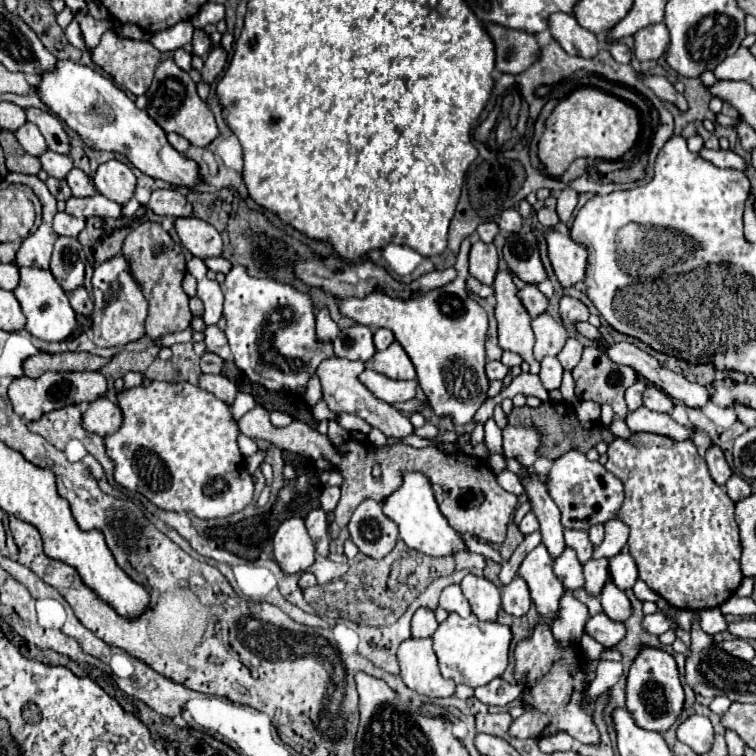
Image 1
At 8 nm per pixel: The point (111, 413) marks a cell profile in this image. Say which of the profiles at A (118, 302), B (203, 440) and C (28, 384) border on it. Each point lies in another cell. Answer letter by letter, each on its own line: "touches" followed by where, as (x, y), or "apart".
A: apart
B: touches (120, 421)
C: touches (95, 398)

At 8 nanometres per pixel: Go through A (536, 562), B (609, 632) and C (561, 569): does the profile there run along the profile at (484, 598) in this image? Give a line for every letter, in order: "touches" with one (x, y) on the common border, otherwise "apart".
A: apart
B: apart
C: apart

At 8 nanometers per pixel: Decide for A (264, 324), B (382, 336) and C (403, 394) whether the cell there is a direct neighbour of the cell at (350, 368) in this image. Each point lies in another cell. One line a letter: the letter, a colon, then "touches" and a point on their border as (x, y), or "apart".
A: touches (321, 362)
B: apart
C: touches (371, 391)

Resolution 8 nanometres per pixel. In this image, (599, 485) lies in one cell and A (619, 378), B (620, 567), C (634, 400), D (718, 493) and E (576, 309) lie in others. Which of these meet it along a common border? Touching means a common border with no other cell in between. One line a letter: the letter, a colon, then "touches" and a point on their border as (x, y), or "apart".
A: apart
B: apart
C: apart
D: touches (622, 486)
E: apart

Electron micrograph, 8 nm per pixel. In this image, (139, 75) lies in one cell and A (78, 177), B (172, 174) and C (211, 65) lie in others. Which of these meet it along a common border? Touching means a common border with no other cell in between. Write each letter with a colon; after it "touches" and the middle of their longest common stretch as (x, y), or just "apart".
A: apart
B: touches (114, 82)
C: apart

